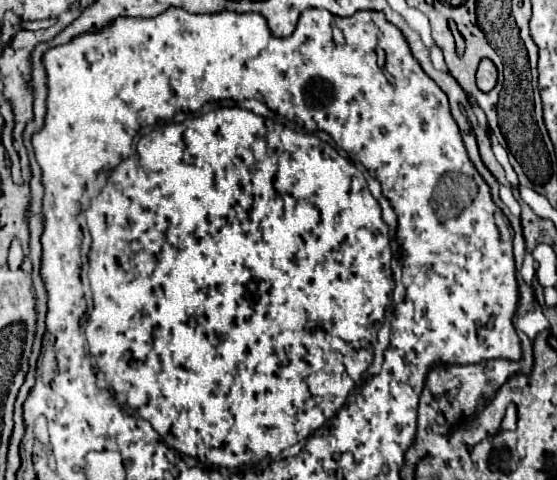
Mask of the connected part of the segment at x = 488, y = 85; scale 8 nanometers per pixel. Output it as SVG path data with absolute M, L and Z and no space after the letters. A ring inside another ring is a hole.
M483 59L477 69L477 87L487 93L495 87L495 83L497 83L497 67L493 65L491 59Z

